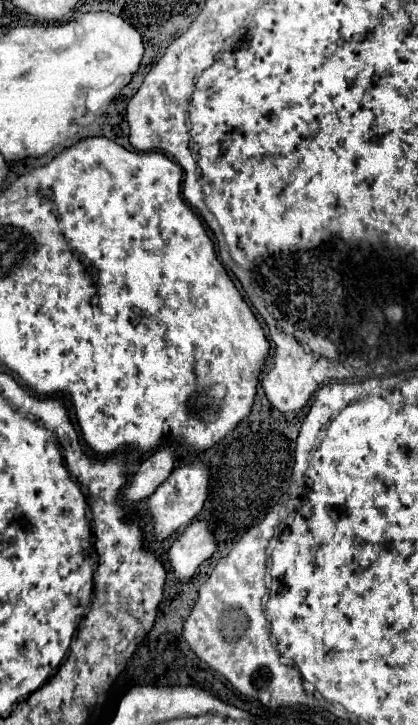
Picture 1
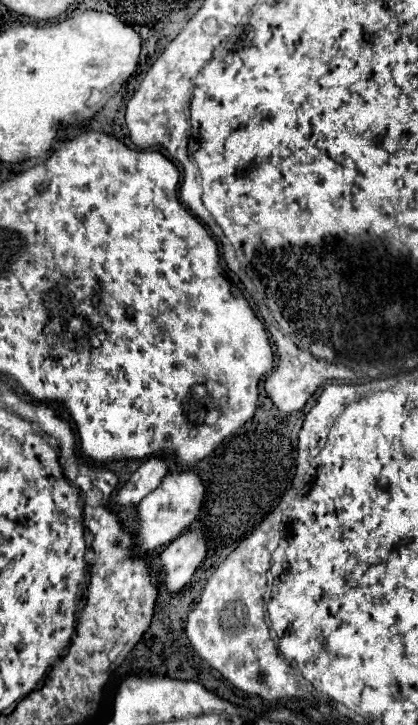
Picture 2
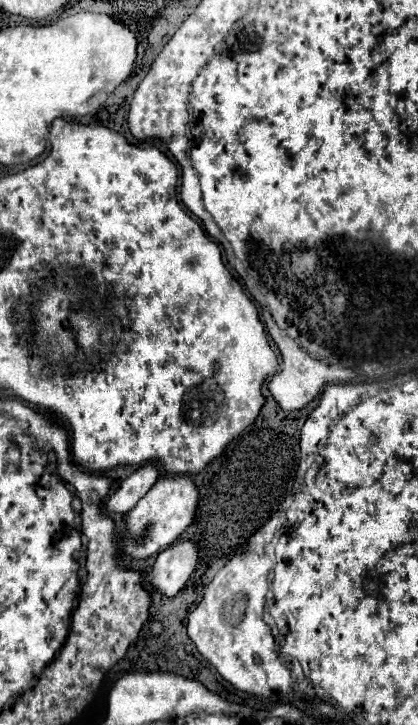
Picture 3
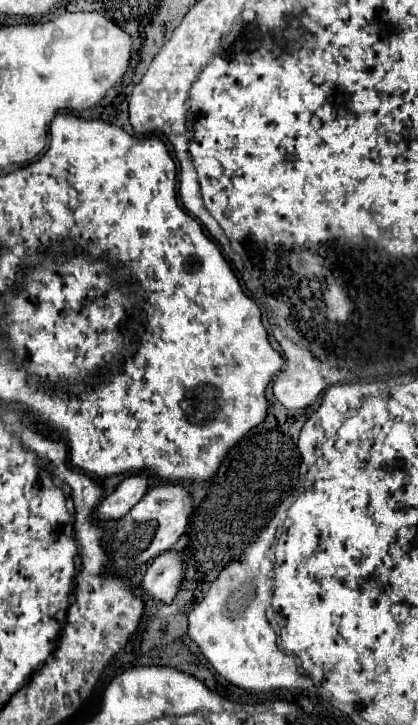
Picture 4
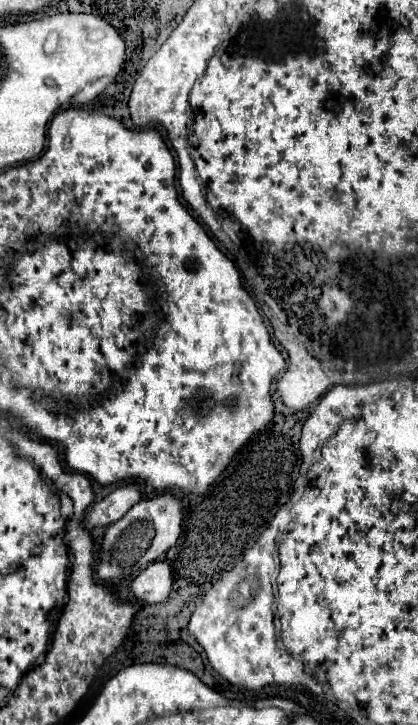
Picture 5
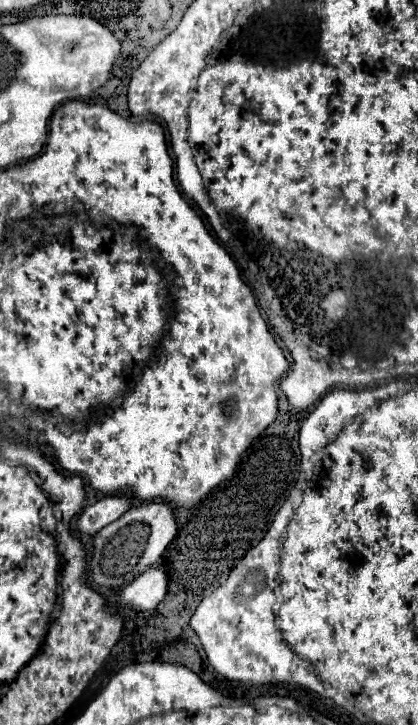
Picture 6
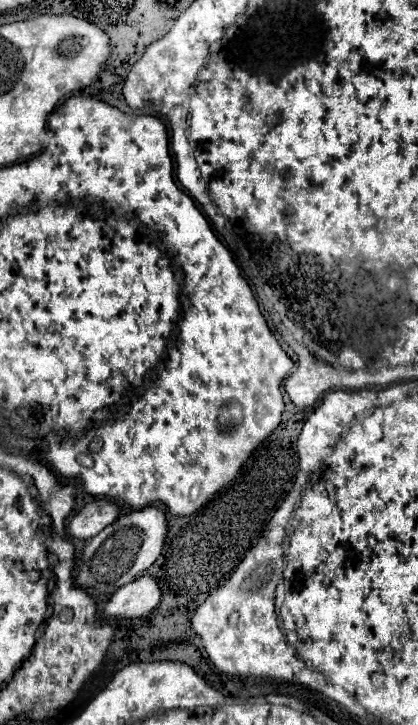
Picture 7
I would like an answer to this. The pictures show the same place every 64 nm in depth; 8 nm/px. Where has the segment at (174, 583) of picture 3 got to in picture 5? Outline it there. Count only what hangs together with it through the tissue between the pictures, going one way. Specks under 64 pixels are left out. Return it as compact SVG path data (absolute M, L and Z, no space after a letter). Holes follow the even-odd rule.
M166 562L150 564L130 586L130 594L144 604L168 600L172 590L172 570Z

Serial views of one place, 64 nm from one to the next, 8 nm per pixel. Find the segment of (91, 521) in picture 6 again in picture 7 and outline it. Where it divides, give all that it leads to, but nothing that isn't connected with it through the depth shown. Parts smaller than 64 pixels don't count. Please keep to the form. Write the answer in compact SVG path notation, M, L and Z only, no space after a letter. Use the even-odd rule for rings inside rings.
M98 500L94 504L84 506L72 520L68 522L68 538L72 540L88 540L98 534L102 528L112 524L120 514L120 506L108 500Z

